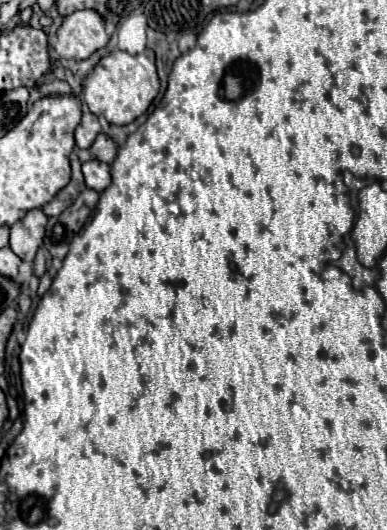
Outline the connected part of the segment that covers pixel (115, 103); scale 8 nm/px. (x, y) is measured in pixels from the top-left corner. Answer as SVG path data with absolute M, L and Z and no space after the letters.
M114 50L96 64L92 74L88 74L88 78L84 80L82 98L96 116L104 116L110 124L122 126L142 116L150 108L152 100L158 96L158 90L160 90L160 80L152 50L146 50L136 56L122 50Z

